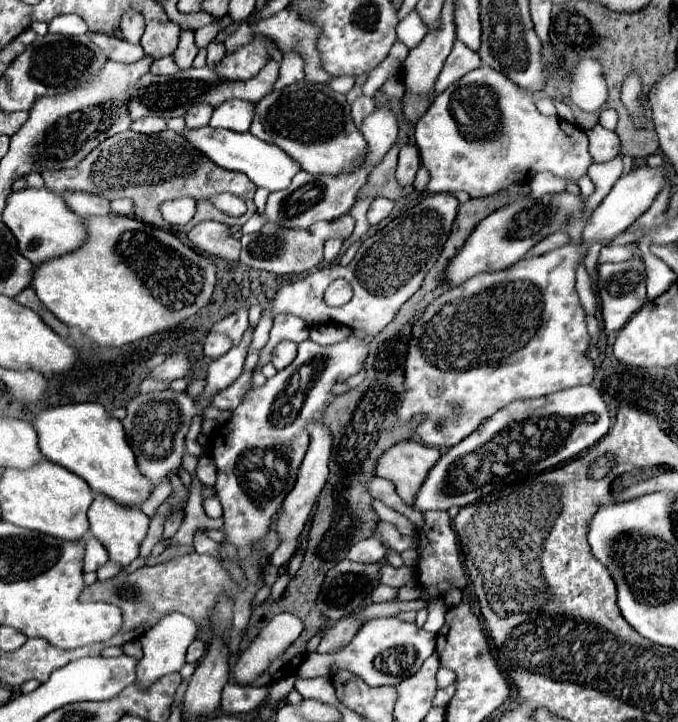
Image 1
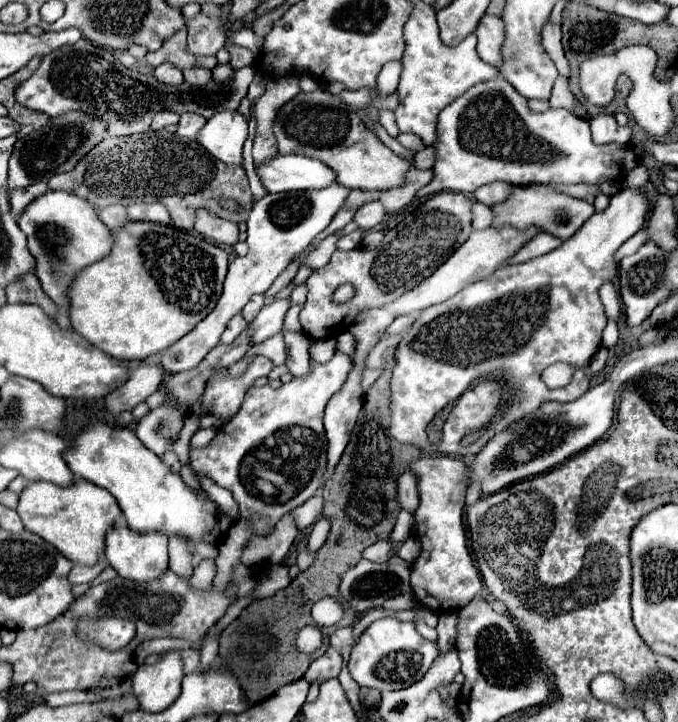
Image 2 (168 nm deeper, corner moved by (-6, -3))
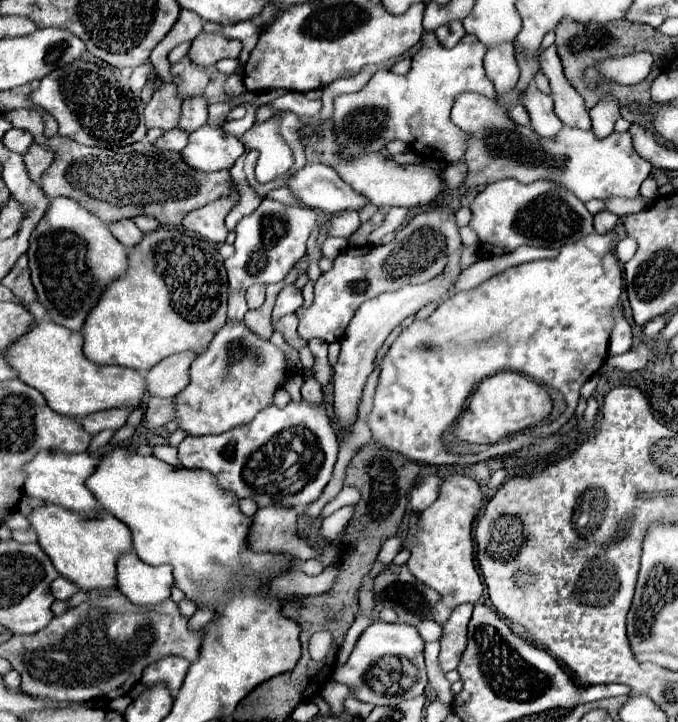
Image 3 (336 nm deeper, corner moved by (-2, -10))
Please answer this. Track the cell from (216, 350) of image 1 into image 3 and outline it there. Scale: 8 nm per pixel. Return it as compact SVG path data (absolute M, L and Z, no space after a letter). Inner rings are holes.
M231 292L229 296L229 314L227 320L243 320L243 314L247 312L245 304L245 292Z

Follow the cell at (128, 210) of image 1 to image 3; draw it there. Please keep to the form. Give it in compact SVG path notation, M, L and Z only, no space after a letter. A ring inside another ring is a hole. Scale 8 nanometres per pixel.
M137 216L137 218L135 218L135 224L137 224L145 234L149 234L149 232L153 232L153 230L157 230L157 228L161 226L155 218L149 218L149 216Z

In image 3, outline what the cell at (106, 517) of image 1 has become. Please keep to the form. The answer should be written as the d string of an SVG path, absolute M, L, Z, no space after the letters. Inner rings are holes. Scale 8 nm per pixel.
M135 552L123 554L117 564L119 590L133 602L143 606L161 604L171 596L173 574L169 564L149 566L137 558Z

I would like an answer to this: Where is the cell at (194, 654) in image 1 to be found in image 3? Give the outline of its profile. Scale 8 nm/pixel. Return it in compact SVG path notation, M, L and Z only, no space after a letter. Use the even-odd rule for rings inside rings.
M167 656L167 658L151 664L149 668L145 668L141 682L145 686L165 684L173 694L177 694L187 670L189 670L189 660L183 660L179 656Z

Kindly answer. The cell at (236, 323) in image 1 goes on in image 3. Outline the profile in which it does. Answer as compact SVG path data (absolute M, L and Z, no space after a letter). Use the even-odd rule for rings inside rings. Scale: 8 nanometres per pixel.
M263 284L247 288L247 304L251 310L259 308L263 302L265 302L265 286Z

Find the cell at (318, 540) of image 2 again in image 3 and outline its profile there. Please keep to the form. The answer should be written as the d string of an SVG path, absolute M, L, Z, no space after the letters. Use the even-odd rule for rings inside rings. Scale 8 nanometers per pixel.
M343 506L337 512L333 512L327 520L323 520L321 524L321 536L329 542L333 542L337 538L337 534L345 528L345 524L351 520L353 516L353 506Z

